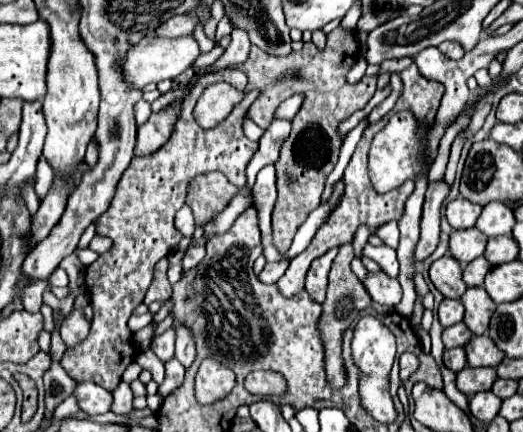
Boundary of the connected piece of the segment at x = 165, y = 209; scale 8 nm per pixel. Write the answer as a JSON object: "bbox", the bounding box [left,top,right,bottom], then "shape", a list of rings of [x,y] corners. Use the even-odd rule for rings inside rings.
{"bbox":[60,69,258,391],"shape":[[[222,69],[214,75],[200,77],[191,88],[185,87],[162,94],[151,104],[152,112],[156,113],[169,104],[169,98],[182,99],[180,115],[174,123],[168,143],[148,157],[132,159],[130,167],[124,171],[118,183],[116,195],[108,211],[102,213],[96,221],[96,233],[110,237],[114,245],[108,253],[100,255],[100,259],[86,269],[86,289],[90,291],[94,307],[92,327],[88,337],[82,343],[66,349],[60,361],[60,365],[74,381],[92,381],[108,391],[114,391],[122,379],[124,369],[138,357],[136,347],[130,345],[132,331],[128,329],[128,319],[132,311],[144,301],[144,295],[152,283],[154,265],[162,257],[168,257],[182,239],[176,237],[174,213],[184,205],[186,189],[192,177],[218,169],[236,187],[246,185],[246,165],[256,153],[258,143],[248,141],[248,137],[244,137],[242,121],[250,105],[256,101],[258,91],[246,93],[246,97],[232,109],[232,113],[222,123],[212,129],[202,129],[194,121],[192,109],[202,91],[216,81],[226,81],[238,91],[244,91],[246,87],[244,73]]]}

